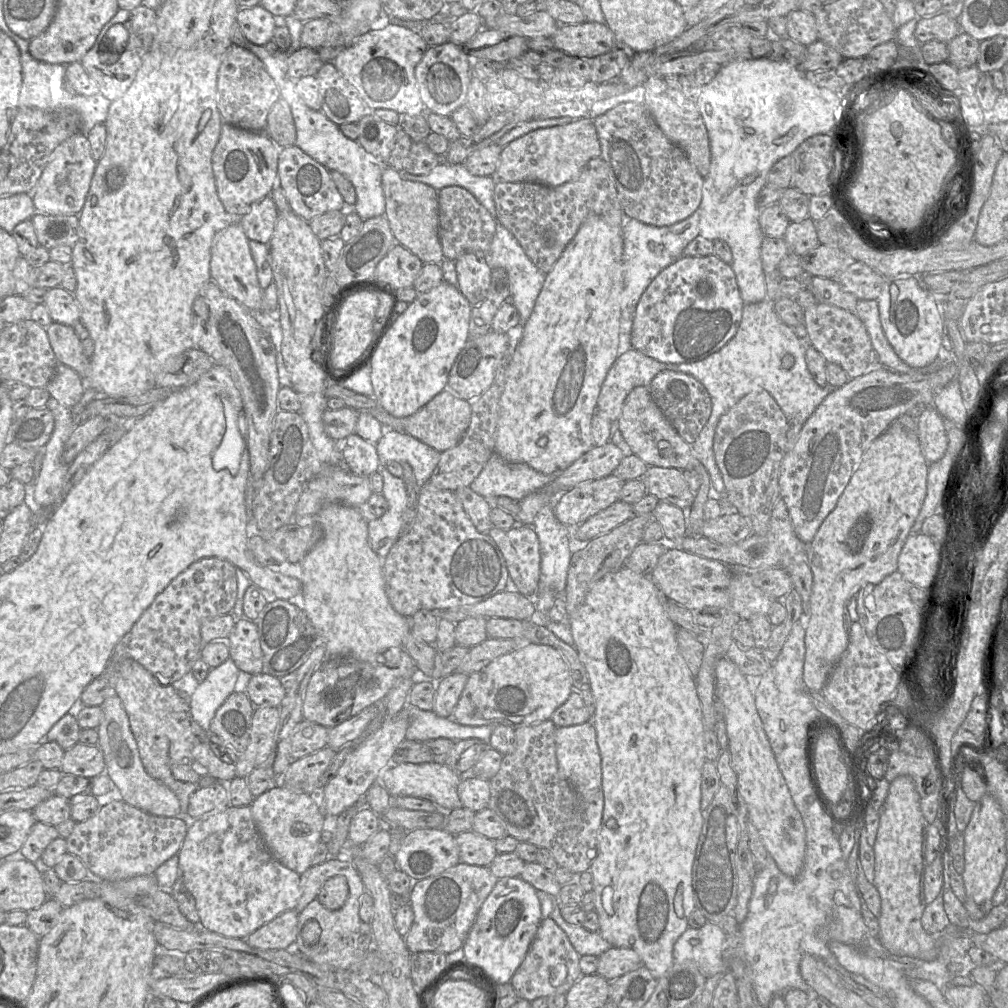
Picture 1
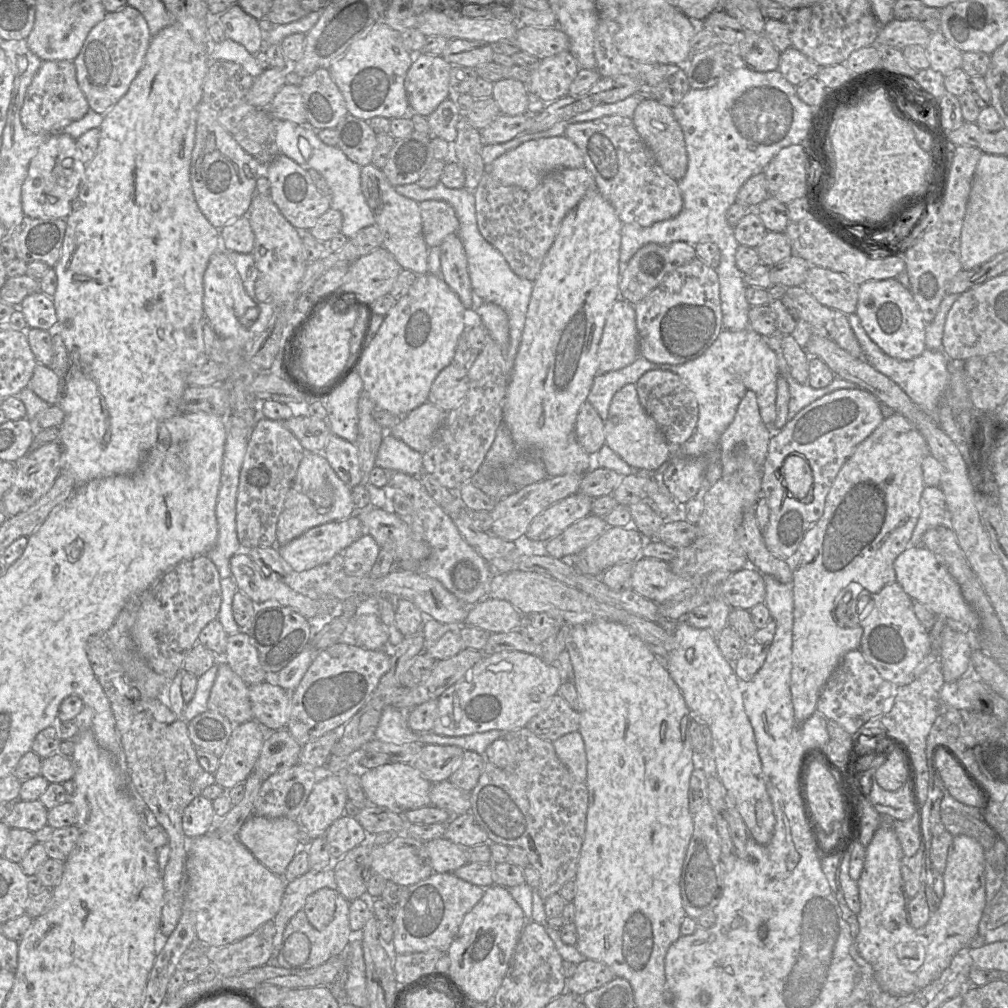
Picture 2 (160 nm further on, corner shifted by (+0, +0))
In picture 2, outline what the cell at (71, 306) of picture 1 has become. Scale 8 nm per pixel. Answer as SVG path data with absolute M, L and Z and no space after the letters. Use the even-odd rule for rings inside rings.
M34 292L26 296L18 308L23 313L29 328L53 331L56 329L57 315L52 297Z

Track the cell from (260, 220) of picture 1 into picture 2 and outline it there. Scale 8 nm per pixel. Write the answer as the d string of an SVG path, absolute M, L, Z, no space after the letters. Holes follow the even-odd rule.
M246 216L227 223L219 229L221 246L227 252L251 253L255 236Z

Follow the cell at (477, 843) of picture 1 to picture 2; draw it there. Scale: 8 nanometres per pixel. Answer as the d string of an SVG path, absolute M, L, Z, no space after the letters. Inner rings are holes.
M437 838L425 842L425 848L434 872L453 873L467 863L468 847L460 846L446 838Z

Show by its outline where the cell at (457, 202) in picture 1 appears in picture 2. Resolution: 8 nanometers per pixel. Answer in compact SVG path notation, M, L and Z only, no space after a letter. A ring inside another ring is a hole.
M445 201L419 203L423 236L428 247L439 247L447 236L457 234L459 220L454 208Z

